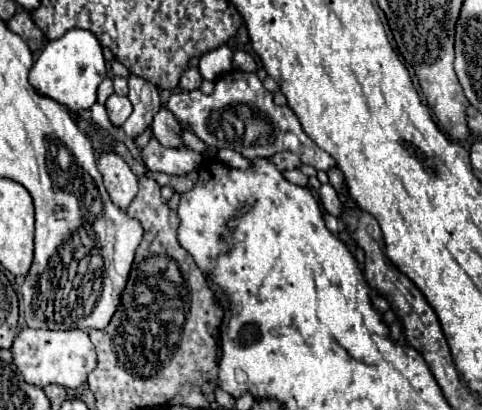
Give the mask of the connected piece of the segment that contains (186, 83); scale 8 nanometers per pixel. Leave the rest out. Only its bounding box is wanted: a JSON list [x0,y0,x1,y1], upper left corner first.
[180,67,202,91]

